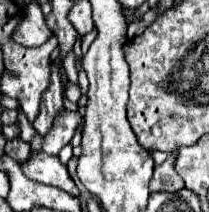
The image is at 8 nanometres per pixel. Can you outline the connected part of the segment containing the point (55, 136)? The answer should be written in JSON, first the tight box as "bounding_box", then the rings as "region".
{"bounding_box":[30,110,83,156],"region":[[[61,110],[55,116],[55,122],[51,126],[51,132],[47,132],[47,136],[36,133],[35,138],[30,143],[31,149],[57,156],[59,150],[71,142],[71,138],[75,136],[79,124],[83,126],[83,116],[81,114]]]}

